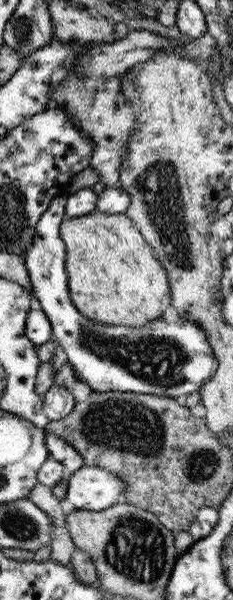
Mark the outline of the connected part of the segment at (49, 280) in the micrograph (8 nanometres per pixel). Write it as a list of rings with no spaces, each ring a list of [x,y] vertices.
[[[51,194],[51,202],[40,219],[34,225],[32,243],[25,254],[25,264],[32,284],[32,292],[40,302],[41,309],[50,320],[54,338],[58,338],[60,349],[68,357],[68,363],[80,383],[88,384],[93,392],[118,391],[158,397],[189,396],[200,391],[204,384],[215,374],[216,359],[208,335],[200,323],[186,322],[179,317],[174,323],[167,323],[163,317],[146,323],[146,326],[106,325],[90,319],[74,306],[68,290],[67,272],[65,269],[66,249],[60,236],[60,224],[64,221],[65,206],[68,195]]]

